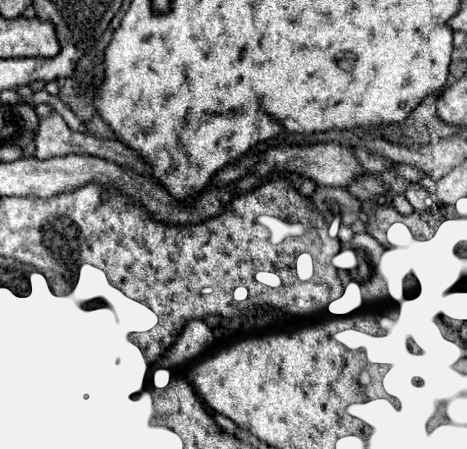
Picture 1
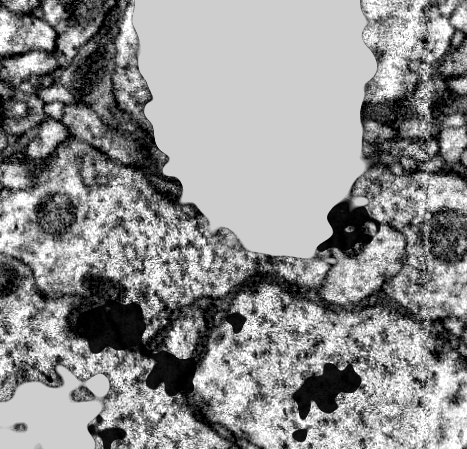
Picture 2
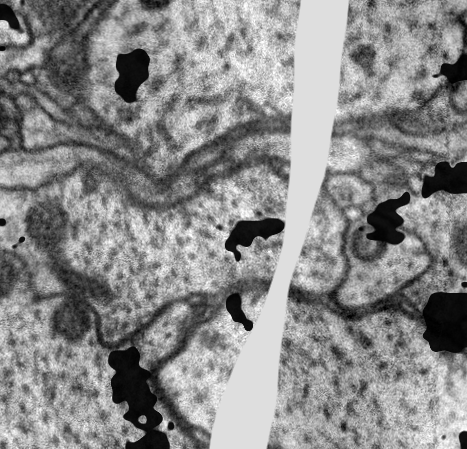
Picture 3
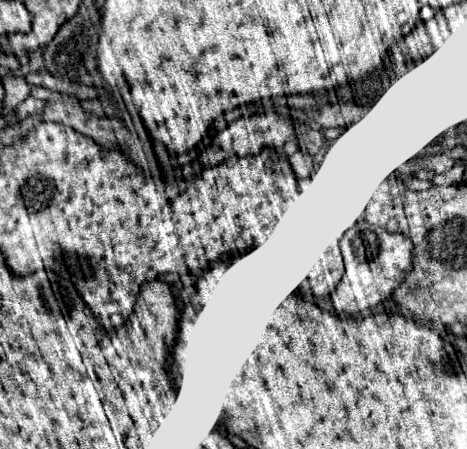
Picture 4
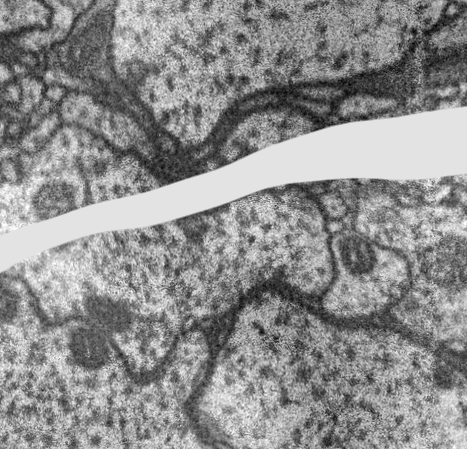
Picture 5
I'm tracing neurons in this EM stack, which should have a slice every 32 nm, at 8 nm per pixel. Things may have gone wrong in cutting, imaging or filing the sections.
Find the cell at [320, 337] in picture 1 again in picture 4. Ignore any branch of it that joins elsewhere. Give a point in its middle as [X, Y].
[381, 415]

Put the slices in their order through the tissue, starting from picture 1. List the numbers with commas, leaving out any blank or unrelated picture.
1, 3, 2, 5, 4

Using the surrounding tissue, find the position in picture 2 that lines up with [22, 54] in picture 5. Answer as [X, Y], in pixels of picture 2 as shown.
[26, 75]

